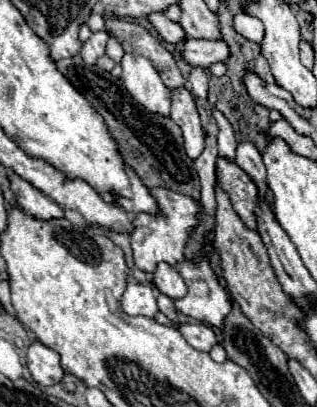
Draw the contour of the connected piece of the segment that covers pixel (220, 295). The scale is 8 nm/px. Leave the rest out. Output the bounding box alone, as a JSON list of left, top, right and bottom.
[175,255,231,327]

